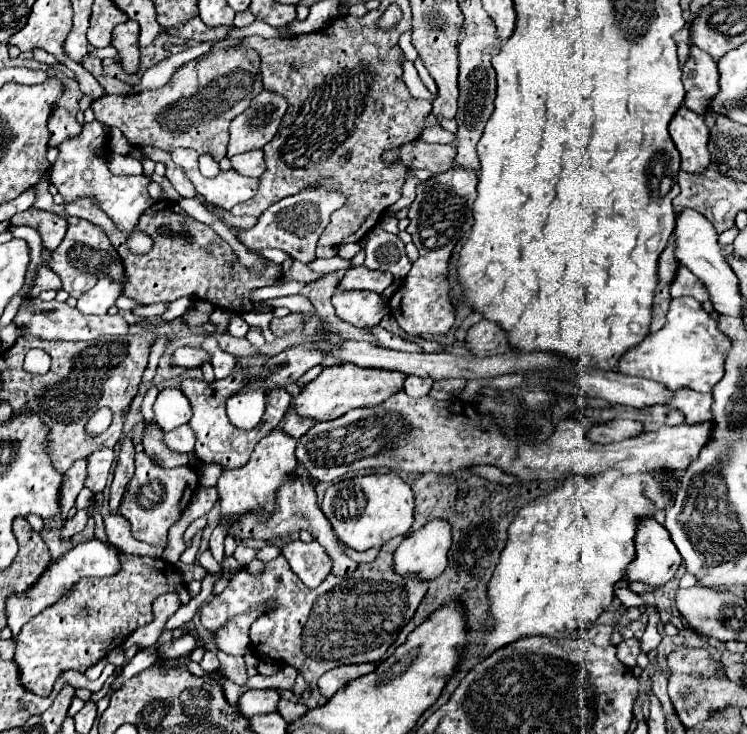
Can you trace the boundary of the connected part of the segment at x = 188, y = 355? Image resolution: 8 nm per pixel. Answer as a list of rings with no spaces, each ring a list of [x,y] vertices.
[[[177,348],[171,360],[181,368],[199,368],[205,362],[211,362],[211,354],[203,348]]]

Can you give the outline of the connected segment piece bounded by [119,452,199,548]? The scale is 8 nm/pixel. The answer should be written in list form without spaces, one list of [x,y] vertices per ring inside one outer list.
[[[145,452],[135,456],[135,474],[125,488],[119,504],[119,514],[131,522],[133,538],[153,544],[167,546],[167,530],[181,518],[187,504],[191,502],[195,488],[199,486],[199,476],[193,468],[161,468]]]

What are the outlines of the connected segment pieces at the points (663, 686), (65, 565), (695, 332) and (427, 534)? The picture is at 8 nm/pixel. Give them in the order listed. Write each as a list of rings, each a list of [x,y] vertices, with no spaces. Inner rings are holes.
[[[657,670],[657,672],[651,676],[651,684],[653,684],[653,694],[659,698],[659,702],[661,702],[661,706],[663,706],[665,718],[673,716],[675,710],[673,710],[673,706],[671,706],[669,694],[667,694],[667,678],[665,678],[665,674],[663,674],[661,670]]]
[[[93,538],[89,542],[81,542],[73,550],[69,550],[65,556],[61,556],[57,562],[53,562],[47,568],[47,572],[41,576],[37,586],[33,586],[25,594],[15,594],[15,596],[7,598],[7,620],[9,620],[7,626],[11,628],[13,640],[17,640],[17,634],[23,628],[23,624],[27,624],[41,610],[55,604],[63,596],[63,592],[67,592],[79,578],[83,578],[83,576],[99,576],[101,578],[101,576],[117,574],[117,570],[121,570],[119,556],[121,556],[121,550],[117,546],[105,544],[105,542],[97,540],[97,538]]]
[[[681,296],[681,298],[671,300],[671,308],[669,308],[669,314],[667,314],[667,324],[659,332],[649,334],[639,346],[629,350],[621,358],[619,370],[621,370],[621,374],[627,374],[627,376],[651,378],[655,382],[665,384],[671,390],[691,388],[691,390],[697,390],[697,392],[711,392],[713,386],[723,378],[723,364],[725,364],[727,350],[729,350],[729,340],[719,332],[717,320],[713,320],[703,310],[701,302],[697,302],[695,298],[689,298],[689,296]]]
[[[431,520],[427,522],[423,528],[415,530],[409,538],[405,538],[401,542],[401,546],[395,550],[393,554],[393,572],[401,574],[401,576],[411,576],[417,574],[419,580],[423,582],[431,582],[433,578],[441,576],[445,566],[447,566],[447,552],[451,548],[451,528],[449,522],[445,520]]]

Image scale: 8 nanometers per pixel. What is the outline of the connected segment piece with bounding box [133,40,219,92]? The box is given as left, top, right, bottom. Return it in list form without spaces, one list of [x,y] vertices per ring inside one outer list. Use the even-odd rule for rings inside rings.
[[[209,40],[209,42],[195,44],[195,46],[191,46],[191,48],[183,50],[183,52],[177,52],[177,54],[173,54],[173,56],[161,60],[159,64],[151,66],[151,68],[141,76],[141,82],[139,82],[137,86],[133,86],[133,88],[135,88],[137,92],[143,92],[143,90],[153,90],[153,88],[165,86],[165,84],[171,80],[171,76],[173,76],[181,66],[185,66],[187,62],[191,62],[191,60],[195,60],[195,58],[207,54],[207,52],[215,46],[215,42],[219,42],[219,40]]]

